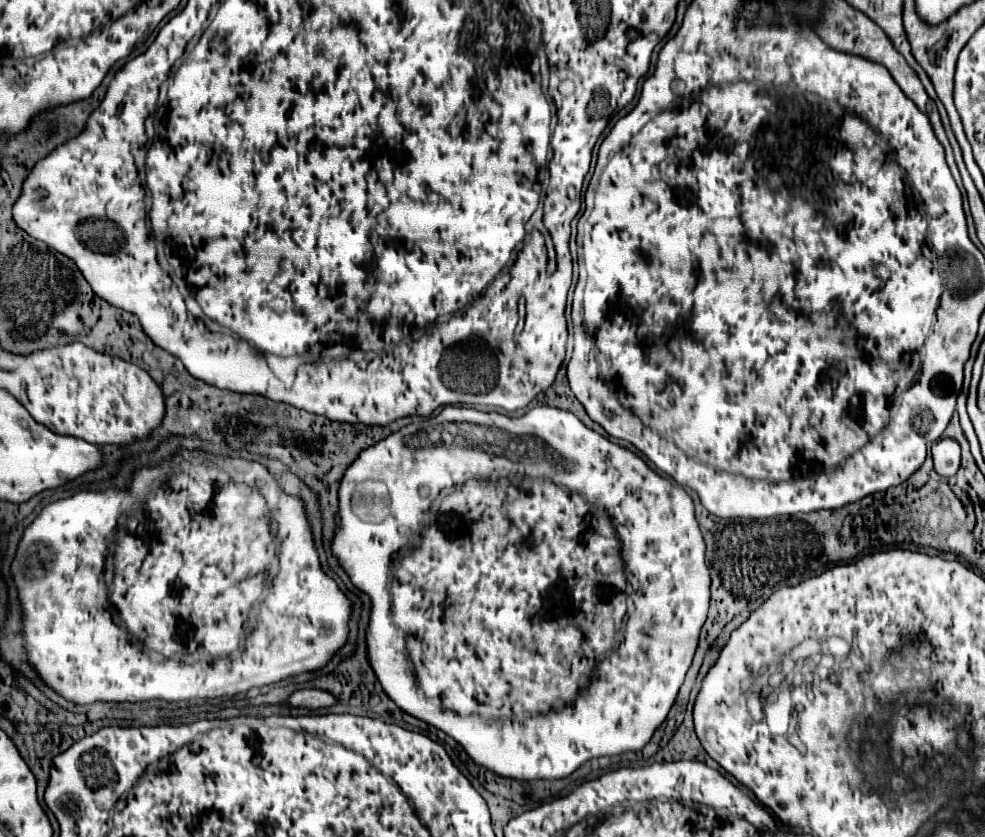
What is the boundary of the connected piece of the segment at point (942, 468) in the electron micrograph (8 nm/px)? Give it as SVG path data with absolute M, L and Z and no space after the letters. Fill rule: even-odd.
M951 438L939 440L937 444L933 444L933 464L935 464L935 472L943 478L955 476L959 470L959 460L961 460L961 450L959 444Z

